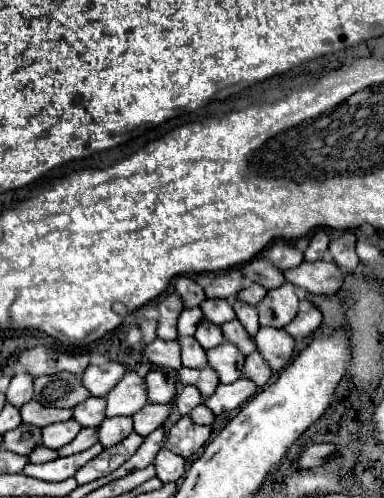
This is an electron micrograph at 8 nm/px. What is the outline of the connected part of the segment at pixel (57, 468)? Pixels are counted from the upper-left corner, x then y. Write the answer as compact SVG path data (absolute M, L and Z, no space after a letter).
M94 444L92 448L88 448L84 452L78 452L78 454L68 456L68 458L56 458L48 464L26 464L22 474L30 476L30 478L44 480L44 482L62 482L62 480L74 476L86 462L90 462L102 450L104 450L102 444Z

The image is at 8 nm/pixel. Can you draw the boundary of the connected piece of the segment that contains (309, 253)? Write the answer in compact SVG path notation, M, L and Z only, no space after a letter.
M316 232L310 240L310 246L308 250L304 252L304 260L306 262L316 262L320 258L324 258L326 250L328 250L328 244L330 244L330 238L326 232Z

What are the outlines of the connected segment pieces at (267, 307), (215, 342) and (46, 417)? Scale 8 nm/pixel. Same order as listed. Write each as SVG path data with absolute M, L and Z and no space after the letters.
M286 282L280 288L270 290L264 300L256 306L260 316L260 326L272 326L272 328L284 328L290 320L298 314L298 296L294 284Z
M202 320L198 324L198 330L194 334L194 338L198 340L198 344L204 348L204 350L210 350L214 346L220 346L224 342L224 336L220 332L220 328L208 320Z
M30 400L26 406L20 408L22 414L22 422L24 424L34 424L38 428L44 428L48 424L54 422L64 422L68 418L72 418L72 410L58 410L58 408L46 408L42 404L38 404L36 400Z

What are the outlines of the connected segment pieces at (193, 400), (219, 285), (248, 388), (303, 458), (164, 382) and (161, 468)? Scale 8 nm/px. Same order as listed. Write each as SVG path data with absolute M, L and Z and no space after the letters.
M184 386L182 392L176 396L176 408L182 416L186 416L200 402L202 402L202 396L194 386Z
M228 270L224 274L218 274L204 290L206 298L234 298L242 290L242 280L244 276L240 270Z
M240 378L232 384L220 384L216 388L216 392L212 394L212 398L206 400L206 406L218 416L222 412L230 412L230 410L236 410L240 408L244 402L248 402L254 394L256 394L256 386L250 384L250 380L246 378Z
M312 444L312 446L308 446L308 448L304 448L300 452L300 456L296 458L296 464L298 464L298 468L316 468L332 452L334 452L334 446L332 444Z
M152 370L144 380L150 404L168 404L174 398L176 380L170 378L164 370Z
M162 448L154 460L154 466L156 466L156 476L162 482L176 482L184 474L186 460L182 456L176 456L176 454L168 452L166 448Z

